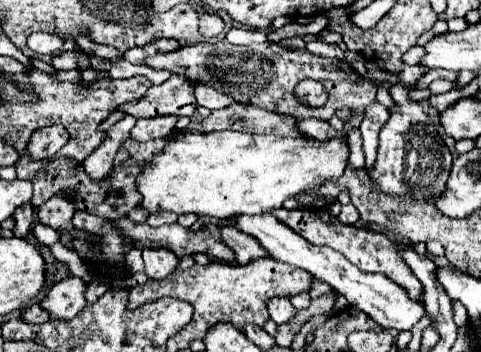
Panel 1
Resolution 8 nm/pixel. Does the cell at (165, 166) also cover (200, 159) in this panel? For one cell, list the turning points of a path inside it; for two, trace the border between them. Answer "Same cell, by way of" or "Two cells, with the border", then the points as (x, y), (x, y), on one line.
Same cell, by way of (182, 167)

